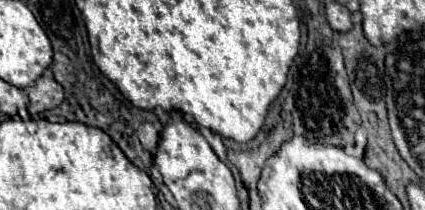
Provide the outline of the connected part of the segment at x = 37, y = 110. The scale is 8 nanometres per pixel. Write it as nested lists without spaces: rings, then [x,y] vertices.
[[[39,77],[35,85],[25,89],[25,93],[29,97],[28,111],[30,115],[42,114],[63,103],[63,87],[55,79]]]

